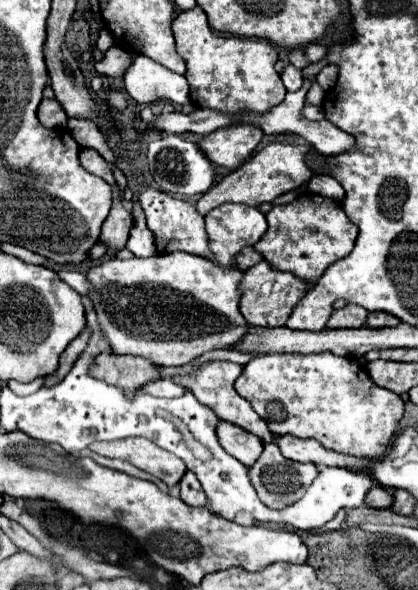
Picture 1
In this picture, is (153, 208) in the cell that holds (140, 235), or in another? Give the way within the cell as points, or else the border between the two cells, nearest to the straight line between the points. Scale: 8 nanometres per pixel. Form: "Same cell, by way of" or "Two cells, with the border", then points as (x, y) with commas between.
Two cells, with the border (139, 207), (141, 211), (143, 211), (143, 213), (145, 214), (145, 219), (148, 228), (153, 232), (153, 235), (155, 236), (158, 254)

